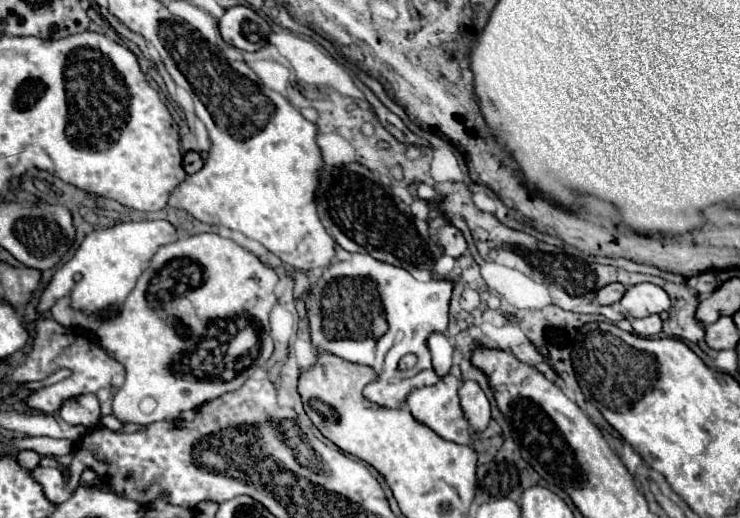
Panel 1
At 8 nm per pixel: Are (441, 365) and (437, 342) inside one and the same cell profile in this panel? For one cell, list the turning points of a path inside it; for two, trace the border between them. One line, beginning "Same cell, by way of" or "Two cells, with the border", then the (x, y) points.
Same cell, by way of (441, 354)

